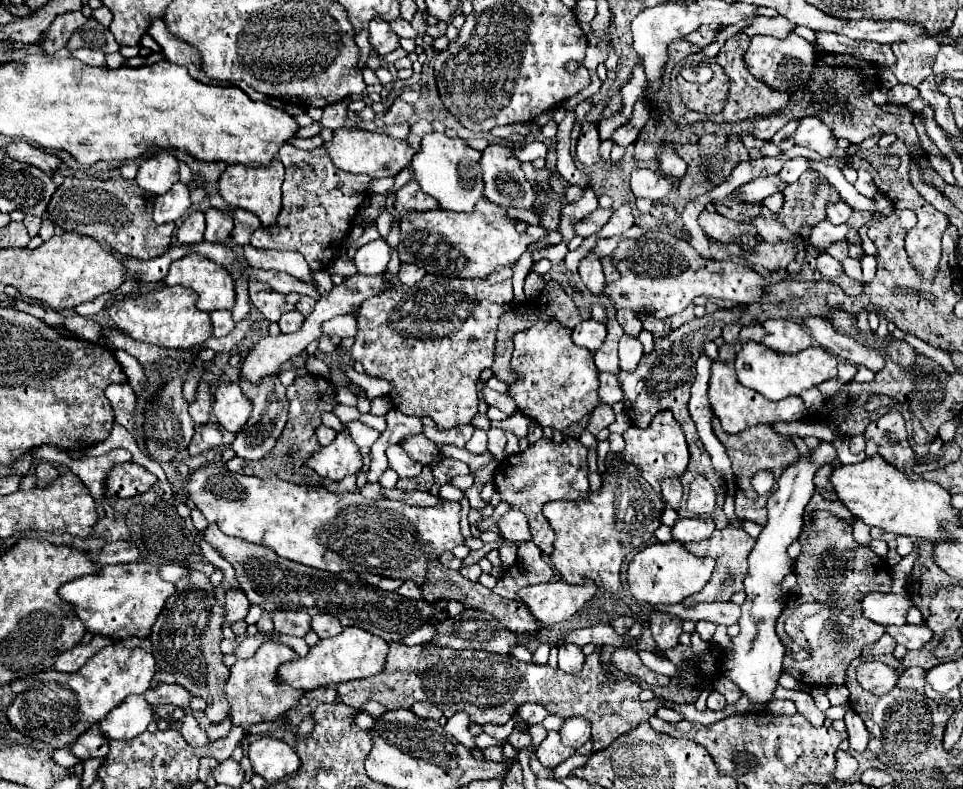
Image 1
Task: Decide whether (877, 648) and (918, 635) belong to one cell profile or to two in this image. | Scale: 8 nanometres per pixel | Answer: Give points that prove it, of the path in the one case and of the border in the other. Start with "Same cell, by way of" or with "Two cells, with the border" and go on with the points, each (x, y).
Two cells, with the border (886, 633), (893, 636), (893, 638), (895, 638), (895, 640), (898, 642), (898, 644)

